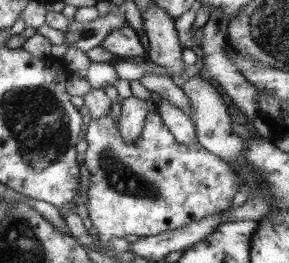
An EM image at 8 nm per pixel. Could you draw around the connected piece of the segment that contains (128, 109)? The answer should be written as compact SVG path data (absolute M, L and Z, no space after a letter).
M134 95L121 100L121 116L118 127L126 143L132 143L140 137L144 122L153 107L153 102L139 99Z

